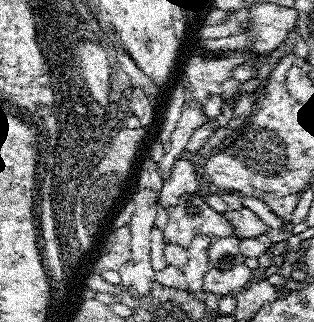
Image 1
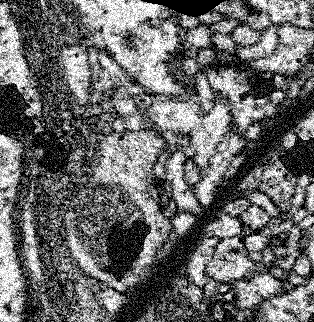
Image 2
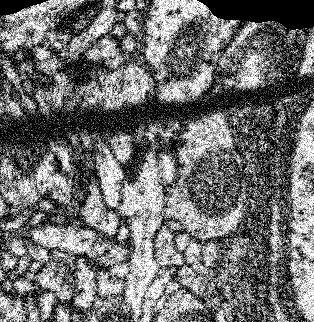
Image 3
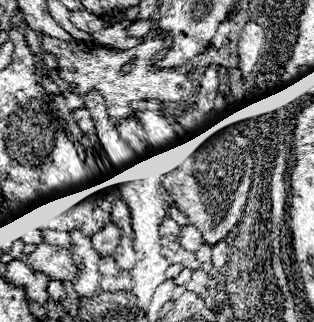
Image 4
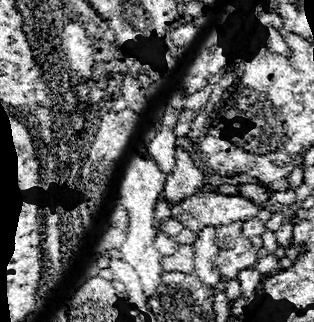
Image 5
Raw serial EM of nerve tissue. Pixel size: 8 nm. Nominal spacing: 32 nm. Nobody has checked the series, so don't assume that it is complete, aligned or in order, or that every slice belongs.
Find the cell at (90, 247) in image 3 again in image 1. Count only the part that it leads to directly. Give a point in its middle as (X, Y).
(189, 214)

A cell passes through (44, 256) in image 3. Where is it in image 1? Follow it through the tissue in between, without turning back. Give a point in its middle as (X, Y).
(257, 247)

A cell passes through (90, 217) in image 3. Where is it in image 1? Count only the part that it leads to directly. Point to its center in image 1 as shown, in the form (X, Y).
(181, 180)

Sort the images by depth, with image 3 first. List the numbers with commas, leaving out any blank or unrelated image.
3, 5, 4, 2, 1

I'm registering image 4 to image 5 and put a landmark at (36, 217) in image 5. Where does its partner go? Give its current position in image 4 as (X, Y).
(295, 167)

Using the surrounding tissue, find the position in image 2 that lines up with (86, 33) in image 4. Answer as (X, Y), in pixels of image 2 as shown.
(244, 48)

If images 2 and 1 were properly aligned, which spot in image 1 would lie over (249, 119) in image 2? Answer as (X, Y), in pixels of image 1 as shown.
(208, 94)

